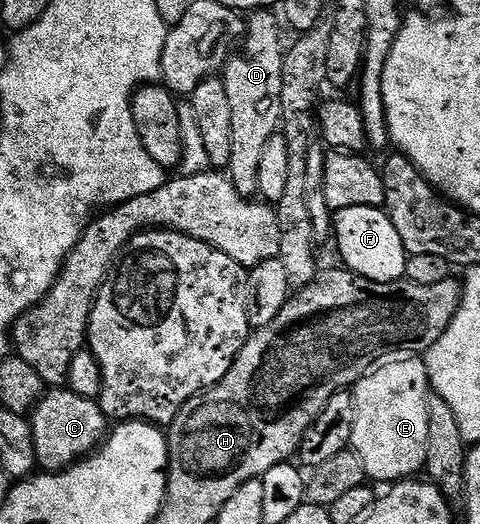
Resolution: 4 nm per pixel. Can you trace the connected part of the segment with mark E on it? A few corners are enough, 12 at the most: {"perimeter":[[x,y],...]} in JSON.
{"perimeter":[[426,362],[353,386],[350,445],[371,482],[425,470]]}

